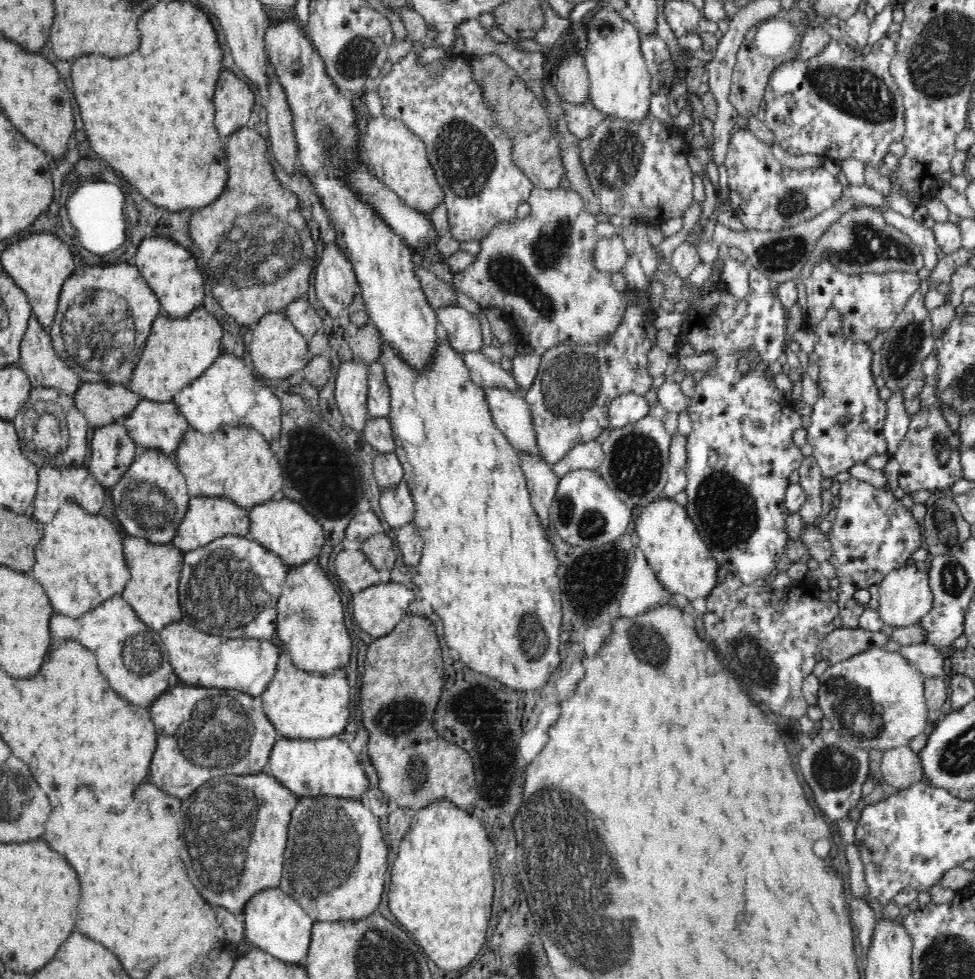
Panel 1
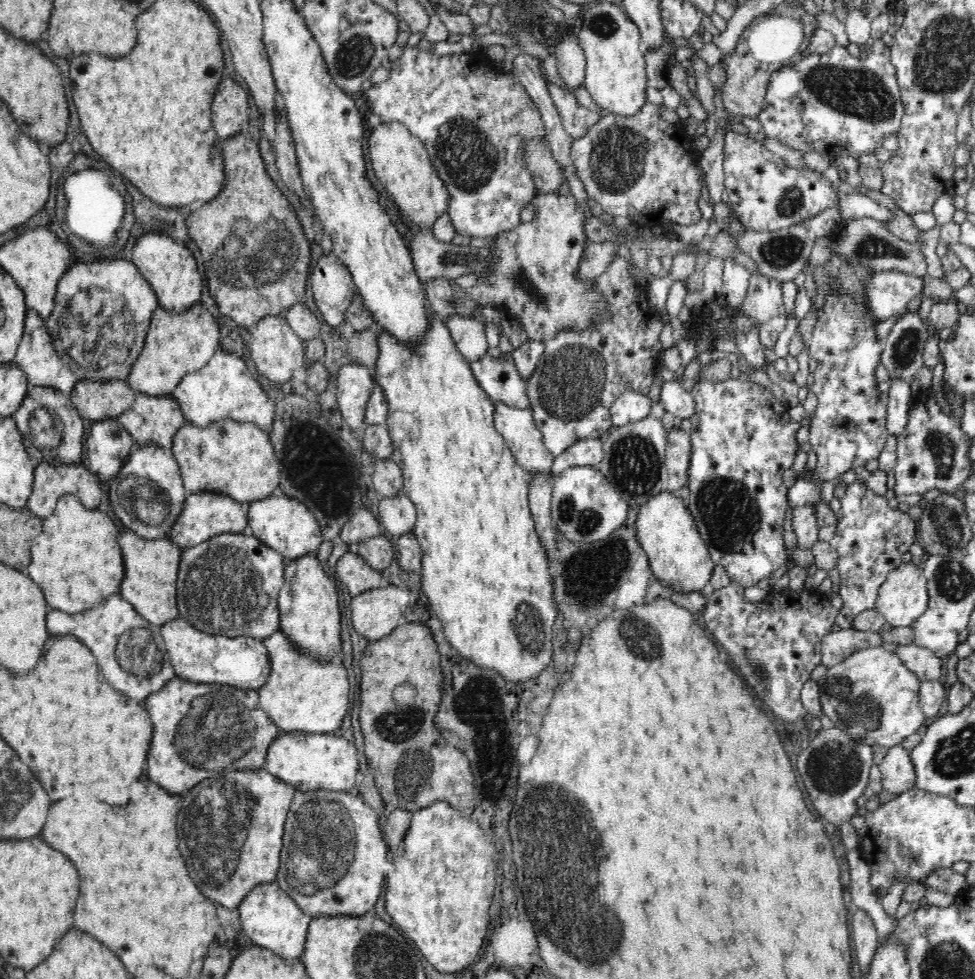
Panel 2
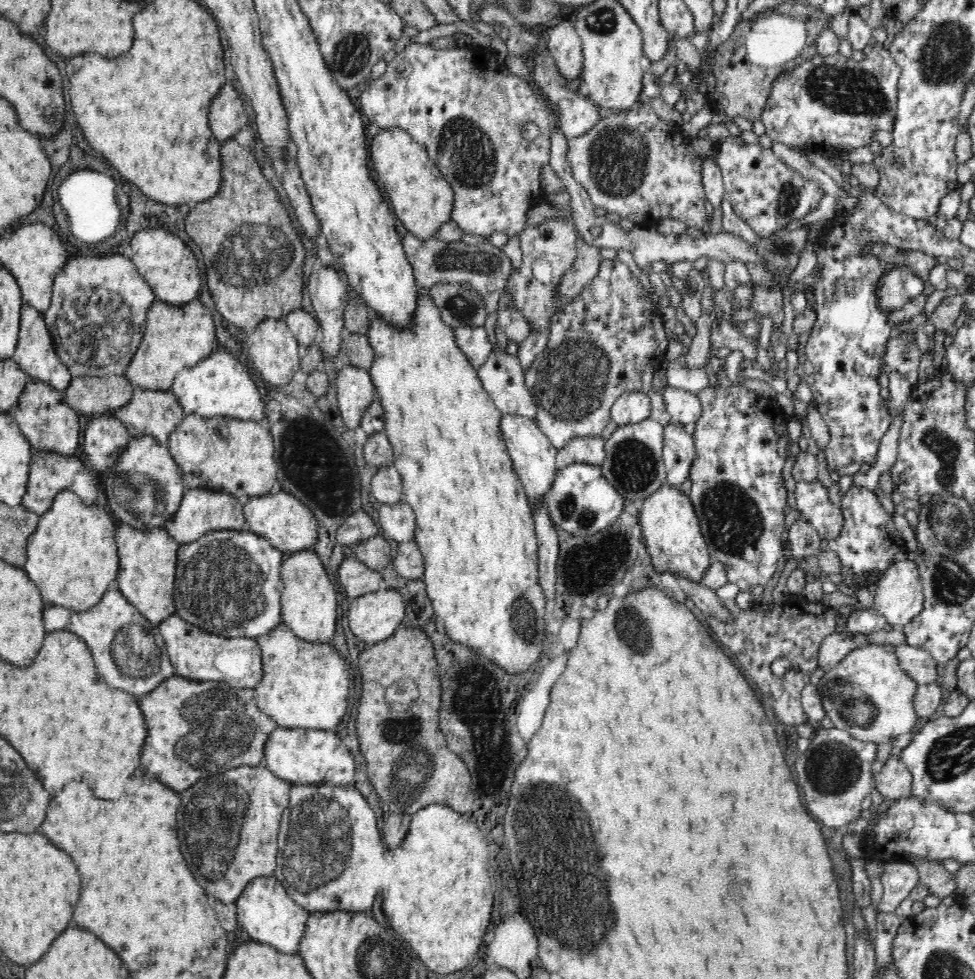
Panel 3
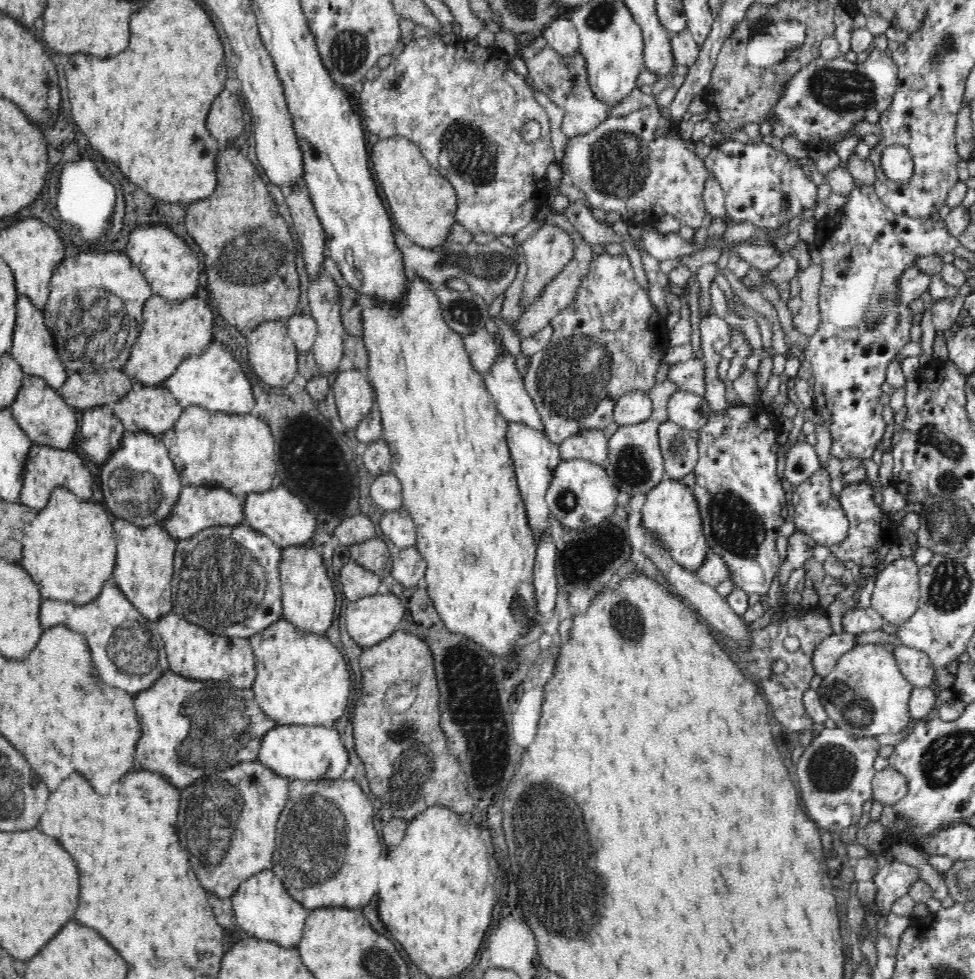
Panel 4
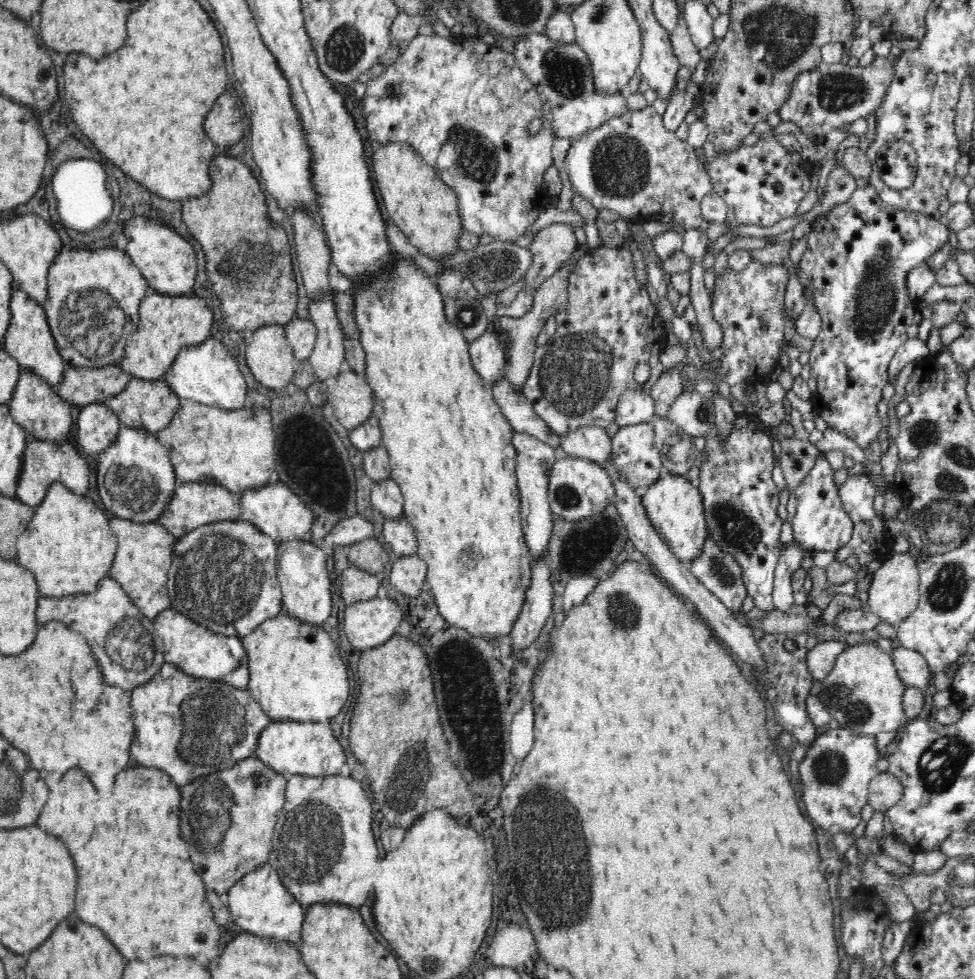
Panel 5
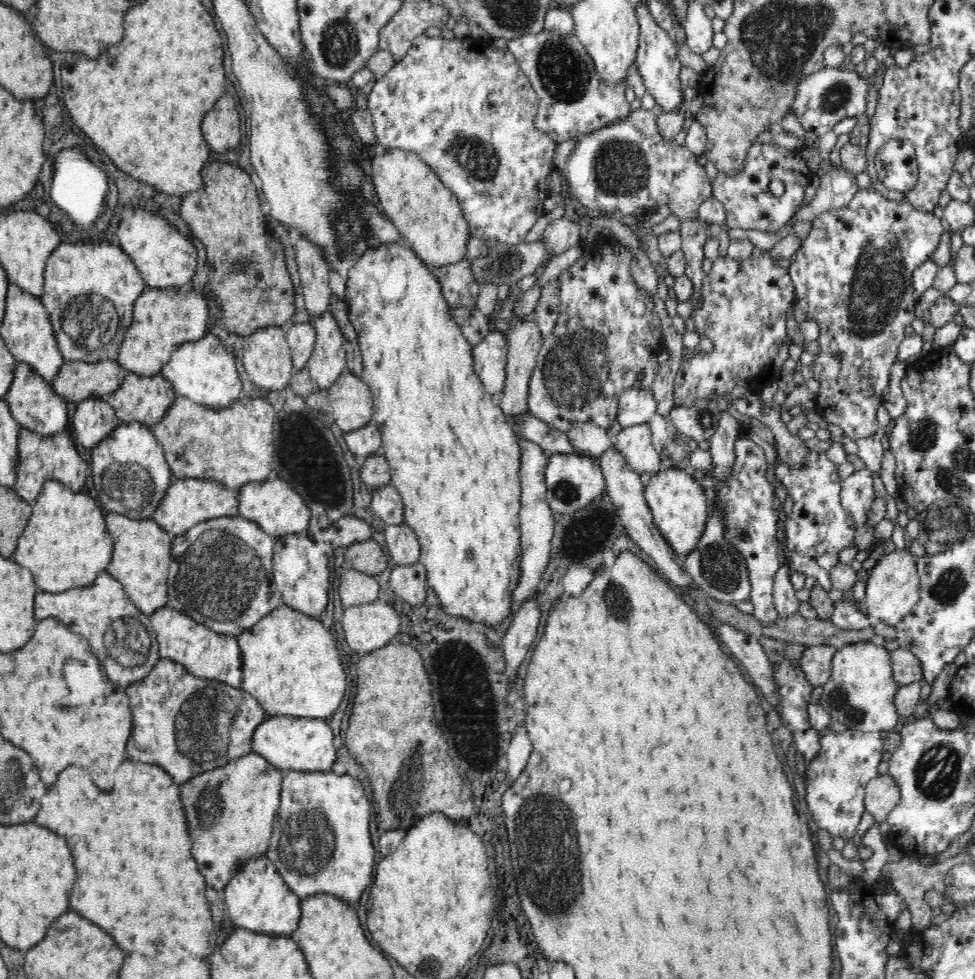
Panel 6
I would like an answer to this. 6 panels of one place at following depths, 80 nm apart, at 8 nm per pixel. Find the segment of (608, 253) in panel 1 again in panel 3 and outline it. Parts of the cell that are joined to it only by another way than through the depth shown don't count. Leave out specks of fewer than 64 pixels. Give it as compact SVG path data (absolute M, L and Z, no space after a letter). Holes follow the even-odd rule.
M582 237L577 238L577 256L574 265L565 272L561 285L557 287L557 294L562 300L572 302L596 274L603 258L600 249L587 244Z

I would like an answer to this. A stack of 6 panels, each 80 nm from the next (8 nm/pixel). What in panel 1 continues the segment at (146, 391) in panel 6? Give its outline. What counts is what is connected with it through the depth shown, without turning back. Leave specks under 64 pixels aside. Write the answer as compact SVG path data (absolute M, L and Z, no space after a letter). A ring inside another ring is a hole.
M144 398L138 402L136 409L121 421L138 448L158 449L162 453L174 457L181 438L190 429L187 420L175 406L174 402L153 402Z

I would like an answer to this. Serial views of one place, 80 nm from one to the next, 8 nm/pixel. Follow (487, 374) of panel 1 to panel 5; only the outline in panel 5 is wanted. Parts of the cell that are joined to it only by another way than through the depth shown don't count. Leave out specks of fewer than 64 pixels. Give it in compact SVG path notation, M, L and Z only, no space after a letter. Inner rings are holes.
M505 378L500 379L491 389L493 390L495 402L499 405L504 416L509 420L514 433L534 435L534 438L548 443L554 449L554 452L559 455L562 454L561 436L550 430L550 427L534 412L533 407L527 402L522 393L516 393Z

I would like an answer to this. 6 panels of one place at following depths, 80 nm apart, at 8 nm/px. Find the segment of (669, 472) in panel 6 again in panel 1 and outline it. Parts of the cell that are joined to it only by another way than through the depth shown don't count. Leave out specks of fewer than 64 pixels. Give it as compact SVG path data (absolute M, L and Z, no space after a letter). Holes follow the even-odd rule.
M663 495L659 500L654 500L642 508L644 510L640 511L636 520L639 547L660 583L664 584L668 591L686 596L686 600L690 602L706 596L717 584L717 571L720 566L702 540L685 506Z

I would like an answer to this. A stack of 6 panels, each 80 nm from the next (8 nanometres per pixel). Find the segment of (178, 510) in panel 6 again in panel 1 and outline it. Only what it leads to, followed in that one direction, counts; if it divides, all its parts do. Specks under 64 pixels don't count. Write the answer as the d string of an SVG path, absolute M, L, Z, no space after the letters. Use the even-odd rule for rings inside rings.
M191 496L189 509L172 541L183 553L188 553L228 534L246 537L249 534L249 512L250 509L238 506L228 497Z

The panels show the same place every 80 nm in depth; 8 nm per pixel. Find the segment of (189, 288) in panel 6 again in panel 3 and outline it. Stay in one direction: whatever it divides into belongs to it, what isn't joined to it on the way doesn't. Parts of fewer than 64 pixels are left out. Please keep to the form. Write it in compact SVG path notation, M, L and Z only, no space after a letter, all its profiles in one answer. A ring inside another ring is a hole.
M199 298L180 306L156 300L150 306L146 319L141 344L124 374L134 387L169 390L182 369L204 360L220 341L220 335L214 331L214 318Z

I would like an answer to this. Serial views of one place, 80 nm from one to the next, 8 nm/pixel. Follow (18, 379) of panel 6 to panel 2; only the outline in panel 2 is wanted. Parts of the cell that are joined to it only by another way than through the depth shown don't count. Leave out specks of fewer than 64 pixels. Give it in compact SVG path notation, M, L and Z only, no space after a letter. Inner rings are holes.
M30 385L20 408L11 417L17 424L18 432L22 434L22 444L35 446L46 462L61 462L64 466L78 466L81 462L84 424L70 401L69 394L51 387Z

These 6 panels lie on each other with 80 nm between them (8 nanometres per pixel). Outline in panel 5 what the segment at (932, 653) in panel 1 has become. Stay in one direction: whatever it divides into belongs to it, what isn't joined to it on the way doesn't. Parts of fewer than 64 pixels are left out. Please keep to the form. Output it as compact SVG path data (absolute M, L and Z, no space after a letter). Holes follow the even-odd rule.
M897 647L891 652L896 674L907 686L916 686L926 689L933 678L928 669L926 659L920 653L904 648Z

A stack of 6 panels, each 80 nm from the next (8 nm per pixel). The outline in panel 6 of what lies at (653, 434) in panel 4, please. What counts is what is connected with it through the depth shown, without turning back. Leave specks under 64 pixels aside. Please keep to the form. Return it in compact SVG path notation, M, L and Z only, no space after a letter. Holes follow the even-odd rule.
M648 423L622 429L618 436L616 436L616 442L614 442L613 446L621 452L621 456L627 462L627 466L638 474L642 476L648 474L648 478L651 478L660 471L661 458L658 451L654 448L652 431Z

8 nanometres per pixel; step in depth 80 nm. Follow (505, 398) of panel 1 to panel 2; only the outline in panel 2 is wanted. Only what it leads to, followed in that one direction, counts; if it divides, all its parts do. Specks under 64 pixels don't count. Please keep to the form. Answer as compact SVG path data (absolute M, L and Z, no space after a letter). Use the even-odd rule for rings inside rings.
M495 404L495 406L493 417L496 430L504 437L520 469L530 476L530 481L538 475L553 476L551 470L555 457L543 444L543 434L535 425L533 411L531 409L509 408L504 404Z

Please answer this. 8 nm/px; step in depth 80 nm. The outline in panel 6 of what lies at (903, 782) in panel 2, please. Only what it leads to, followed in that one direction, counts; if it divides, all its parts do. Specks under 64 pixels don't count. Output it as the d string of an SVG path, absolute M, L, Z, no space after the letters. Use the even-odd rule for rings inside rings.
M879 774L865 785L864 808L879 823L886 820L890 811L898 806L900 798L895 780L888 774Z

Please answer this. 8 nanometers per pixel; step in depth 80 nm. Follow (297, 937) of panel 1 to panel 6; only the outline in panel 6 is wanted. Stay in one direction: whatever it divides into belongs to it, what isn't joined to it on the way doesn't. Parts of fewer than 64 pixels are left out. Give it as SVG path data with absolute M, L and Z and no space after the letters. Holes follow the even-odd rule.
M267 854L245 862L241 870L224 886L223 892L225 912L236 927L254 933L286 937L298 928L301 898L286 884Z

